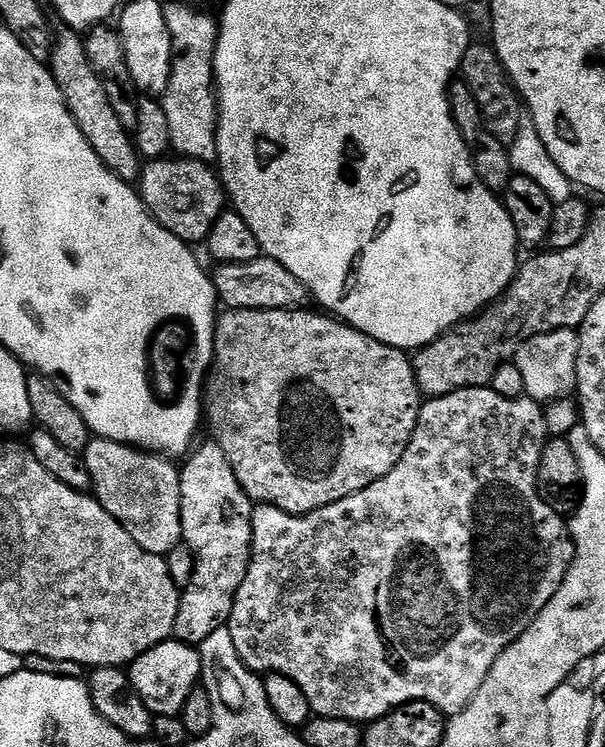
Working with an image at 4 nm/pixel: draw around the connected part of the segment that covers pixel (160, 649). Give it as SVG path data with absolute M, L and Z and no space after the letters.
M175 638L164 640L158 646L146 650L130 665L134 690L142 694L153 717L179 716L190 694L201 683L203 674L204 662L201 653L193 645L183 644Z

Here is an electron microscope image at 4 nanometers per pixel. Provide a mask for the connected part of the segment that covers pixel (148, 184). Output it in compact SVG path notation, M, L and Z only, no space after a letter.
M193 158L149 160L143 165L138 191L153 218L185 242L207 241L214 222L226 211L224 181L211 163Z

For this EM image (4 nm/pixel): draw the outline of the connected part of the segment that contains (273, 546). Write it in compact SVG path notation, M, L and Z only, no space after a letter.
M492 386L463 388L454 394L433 396L421 403L420 420L416 423L412 441L409 442L408 449L402 454L398 466L394 466L394 470L390 470L390 474L378 478L378 482L366 486L366 490L358 490L346 498L330 502L328 506L322 506L313 512L305 512L303 515L287 512L279 508L276 504L260 504L252 513L252 561L248 567L246 578L236 595L232 619L230 621L234 646L238 646L238 654L241 660L243 660L244 665L257 674L282 672L291 677L292 680L302 686L302 690L308 696L313 713L318 716L346 718L347 720L357 722L371 722L382 718L387 712L392 712L395 708L400 708L402 705L409 704L415 700L430 702L434 706L438 706L440 711L448 718L458 715L462 710L466 710L470 706L474 694L478 694L478 690L482 690L482 682L486 682L486 674L490 674L494 662L498 662L500 655L532 625L534 618L538 618L538 614L542 614L546 602L550 602L550 598L554 598L558 586L562 586L562 582L570 570L573 558L576 557L576 542L570 531L569 521L567 519L563 520L556 513L558 511L557 505L542 491L540 459L544 453L544 448L548 445L549 439L548 417L545 409L537 401L514 396L504 396Z

